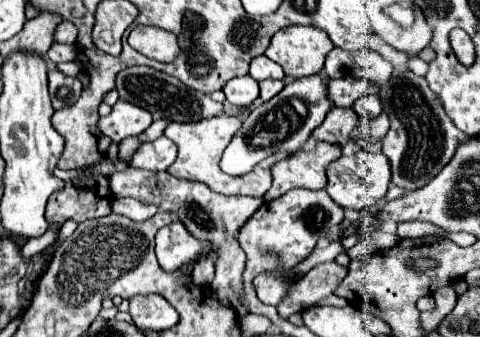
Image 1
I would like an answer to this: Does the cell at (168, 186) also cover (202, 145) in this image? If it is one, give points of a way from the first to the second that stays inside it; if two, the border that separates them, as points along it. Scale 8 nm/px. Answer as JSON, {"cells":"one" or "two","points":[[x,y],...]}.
{"cells":"two","points":[[168,170],[168,173],[176,177],[176,179],[204,183],[204,185],[207,185],[212,191],[216,191],[216,193],[262,198]]}

